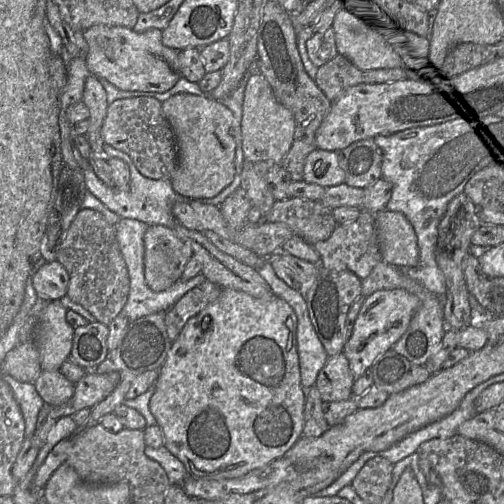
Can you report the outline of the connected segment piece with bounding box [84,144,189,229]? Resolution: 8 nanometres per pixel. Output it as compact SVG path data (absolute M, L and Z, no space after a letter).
M107 144L104 145L103 151L108 158L119 158L127 163L130 170L130 182L128 186L124 187L109 186L96 175L92 166L88 165L84 170L87 190L121 218L133 218L148 225L157 224L173 229L177 223L173 215L173 206L177 202L185 201L189 198L177 194L168 178L152 179L142 175L127 153Z

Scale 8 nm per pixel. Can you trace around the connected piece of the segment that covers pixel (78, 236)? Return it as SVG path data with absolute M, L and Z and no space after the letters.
M82 208L60 245L57 261L65 267L69 275L66 296L89 311L97 321L105 325L110 324L122 311L130 291L128 268L119 247L116 225L109 222L102 213Z

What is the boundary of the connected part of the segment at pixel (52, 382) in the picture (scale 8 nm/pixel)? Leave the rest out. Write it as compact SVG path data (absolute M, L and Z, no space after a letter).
M42 370L34 385L44 402L52 407L66 404L75 392L75 384L61 371Z

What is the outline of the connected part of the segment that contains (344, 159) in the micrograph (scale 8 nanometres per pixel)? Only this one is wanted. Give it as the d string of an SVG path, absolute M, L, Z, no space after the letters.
M374 139L352 143L339 151L339 163L345 172L344 183L366 188L382 178L383 153Z

